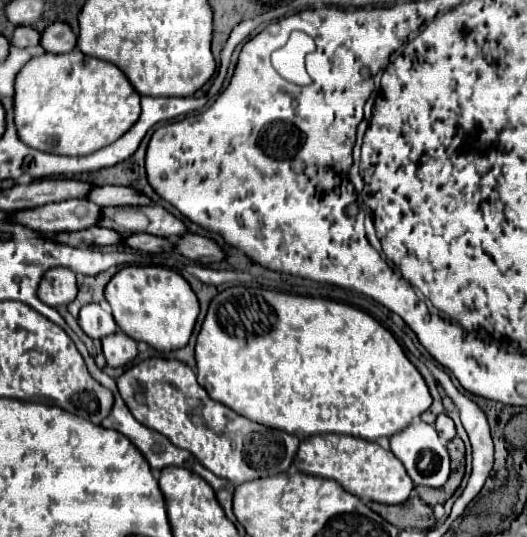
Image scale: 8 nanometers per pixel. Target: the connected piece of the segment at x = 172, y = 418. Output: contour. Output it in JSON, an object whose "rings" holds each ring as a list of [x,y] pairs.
{"rings":[[[146,359],[118,379],[118,389],[130,413],[142,425],[166,435],[176,447],[190,451],[206,469],[236,485],[258,477],[284,473],[298,451],[298,437],[254,423],[230,407],[210,399],[198,385],[194,371],[176,359]]]}

